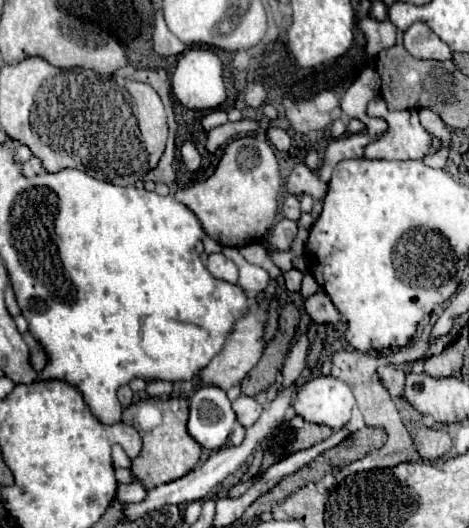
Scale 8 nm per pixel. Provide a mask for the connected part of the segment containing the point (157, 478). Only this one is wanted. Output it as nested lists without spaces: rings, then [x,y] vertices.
[[[165,398],[157,400],[159,410],[163,414],[163,426],[157,426],[153,430],[141,430],[137,424],[137,406],[129,406],[123,410],[123,422],[137,428],[143,440],[143,448],[137,458],[131,460],[131,472],[135,478],[143,484],[145,490],[151,490],[159,484],[173,482],[181,476],[185,476],[189,470],[195,468],[201,456],[201,446],[189,436],[187,432],[187,418],[189,418],[189,402],[185,398]]]

